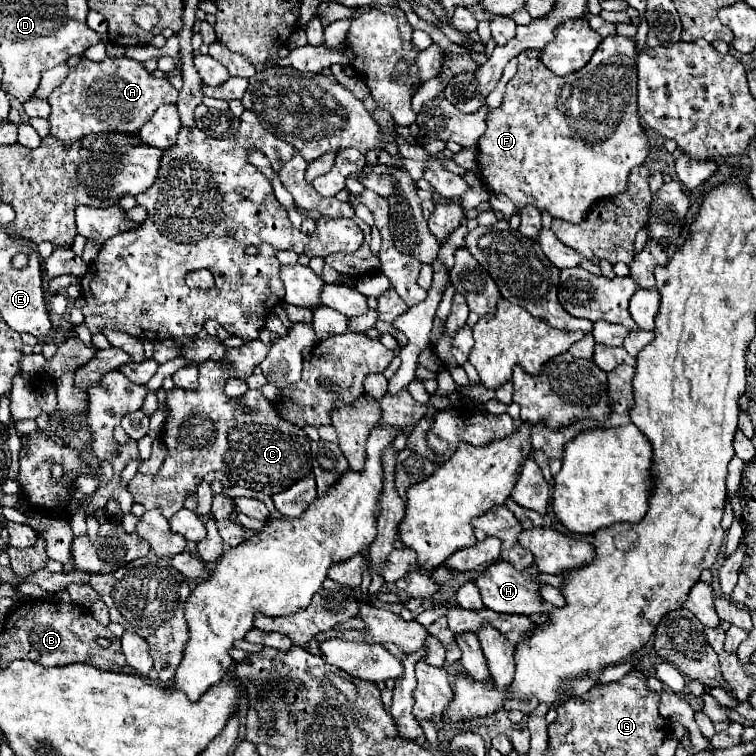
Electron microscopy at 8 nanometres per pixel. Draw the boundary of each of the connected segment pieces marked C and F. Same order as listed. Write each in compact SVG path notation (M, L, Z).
M258 339L244 343L242 347L226 349L224 359L204 361L198 367L200 383L196 389L188 391L174 387L168 391L166 403L170 415L166 417L160 435L166 445L166 457L154 477L136 475L128 483L128 491L136 503L142 503L146 509L158 509L170 519L182 509L184 497L196 493L198 483L210 471L224 471L234 485L266 495L292 487L312 471L308 435L300 427L278 417L274 405L262 391L248 391L238 405L230 405L230 399L224 393L226 379L252 375L252 369L264 361L268 351L270 345L264 345Z
M610 35L600 43L600 47L596 49L594 57L588 61L586 67L582 67L578 73L570 73L566 77L554 75L540 61L540 55L542 55L542 51L530 51L530 49L522 51L518 55L518 71L506 83L506 93L504 93L504 99L502 99L500 107L486 115L486 125L488 127L486 127L486 131L484 131L484 135L480 137L480 143L478 143L478 171L480 171L482 183L492 193L500 193L500 195L510 197L518 209L522 209L526 205L534 205L540 211L548 211L552 217L564 219L568 223L578 223L594 209L594 205L600 199L608 199L608 197L614 197L614 195L622 193L628 187L628 173L632 171L632 167L642 165L648 157L648 135L640 127L640 119L638 119L638 111L636 111L636 69L634 69L634 61L636 61L638 51L636 51L634 39L626 39L626 37L620 37L620 35Z

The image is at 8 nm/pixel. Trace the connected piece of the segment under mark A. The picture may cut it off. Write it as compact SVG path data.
M82 57L80 63L70 69L64 83L58 85L48 97L52 107L48 117L50 133L66 145L80 141L88 133L134 133L150 121L160 105L176 103L176 99L178 91L168 81L154 79L144 65L134 59L106 57L102 63L94 63Z

